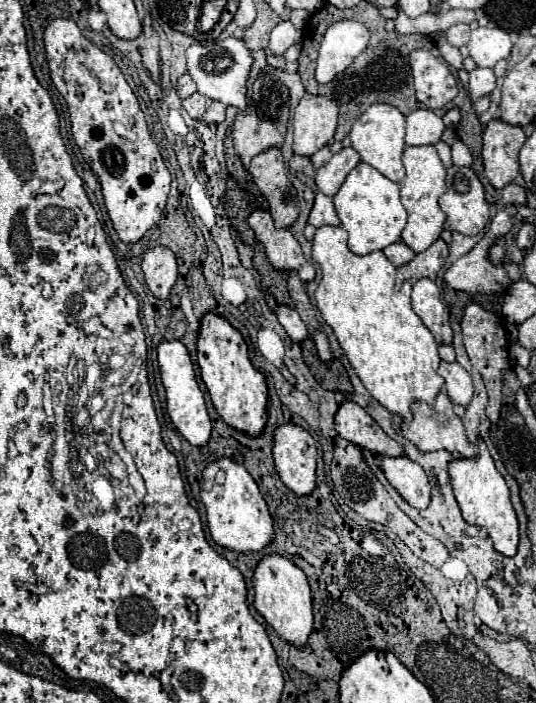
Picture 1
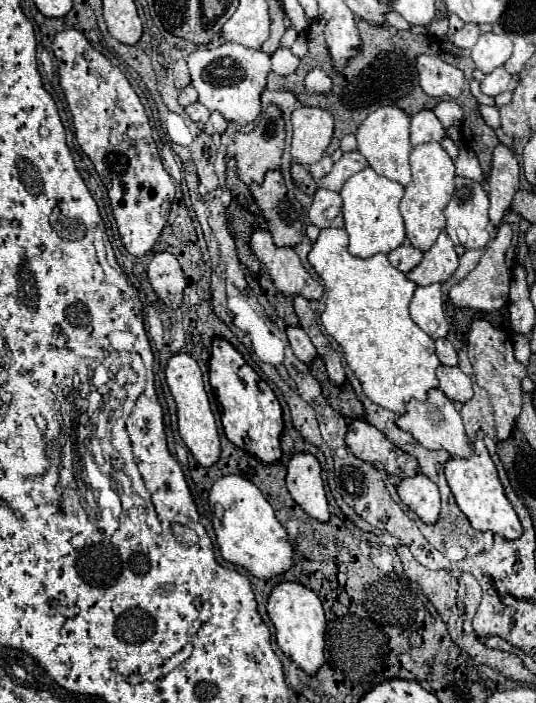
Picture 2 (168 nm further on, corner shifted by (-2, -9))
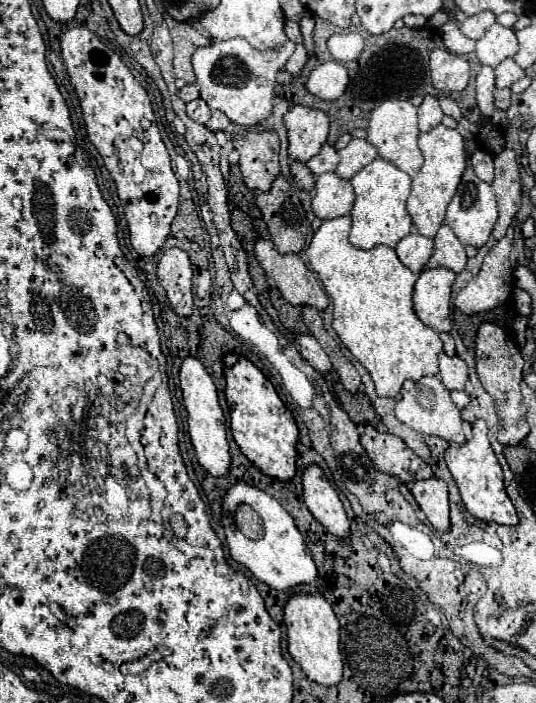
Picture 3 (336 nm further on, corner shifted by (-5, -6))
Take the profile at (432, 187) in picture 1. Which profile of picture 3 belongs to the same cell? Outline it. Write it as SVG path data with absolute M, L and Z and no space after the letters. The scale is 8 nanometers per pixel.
M443 123L433 127L427 133L419 135L419 149L423 151L425 163L417 177L411 177L411 191L407 199L407 211L413 219L413 225L417 225L419 233L425 237L435 237L437 229L445 221L445 209L451 203L457 185L461 181L461 175L467 165L467 151L465 151L465 139L457 129L445 127Z

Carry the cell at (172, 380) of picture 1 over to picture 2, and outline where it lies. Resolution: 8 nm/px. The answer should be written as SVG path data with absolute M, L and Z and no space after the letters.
M184 352L174 354L166 364L166 382L176 400L178 432L180 432L184 444L190 448L190 452L202 466L216 464L218 456L220 456L220 438L216 432L216 422L214 422L210 402L208 402L208 396L204 390L202 372L200 372L198 362L190 354L184 354Z

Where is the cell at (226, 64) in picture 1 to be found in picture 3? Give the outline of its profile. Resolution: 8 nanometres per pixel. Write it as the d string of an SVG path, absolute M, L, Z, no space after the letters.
M247 39L213 41L207 47L199 47L193 53L193 71L201 91L201 99L215 111L223 111L233 123L253 127L261 125L271 115L271 99L275 77L285 69L287 59L293 55L295 43L287 41L279 49L259 51L247 43Z

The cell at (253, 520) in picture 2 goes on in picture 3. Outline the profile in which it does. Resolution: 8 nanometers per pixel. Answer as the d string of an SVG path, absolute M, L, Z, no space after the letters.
M247 483L233 485L223 499L221 521L225 525L231 557L271 589L287 591L295 585L315 583L319 579L317 565L293 517L265 491Z

